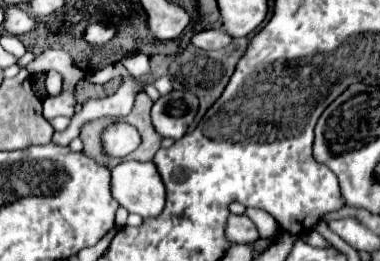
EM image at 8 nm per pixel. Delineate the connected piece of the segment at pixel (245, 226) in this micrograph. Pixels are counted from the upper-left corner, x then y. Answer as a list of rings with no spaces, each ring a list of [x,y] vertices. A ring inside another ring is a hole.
[[[231,216],[227,222],[227,238],[235,244],[247,244],[257,240],[259,232],[247,216]]]

